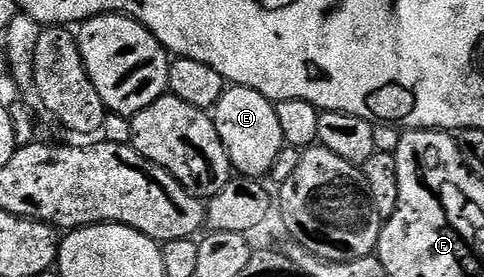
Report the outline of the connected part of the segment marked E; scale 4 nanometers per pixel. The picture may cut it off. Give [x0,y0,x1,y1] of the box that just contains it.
[213,85,285,179]

